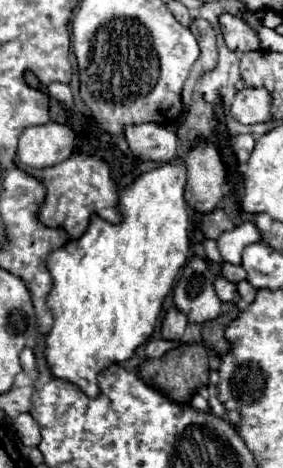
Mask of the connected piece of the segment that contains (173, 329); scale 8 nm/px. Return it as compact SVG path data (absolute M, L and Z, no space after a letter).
M177 308L169 310L163 318L163 324L161 324L161 336L163 340L181 340L183 338L183 332L185 332L185 326L187 326L187 318L185 314L181 314Z

